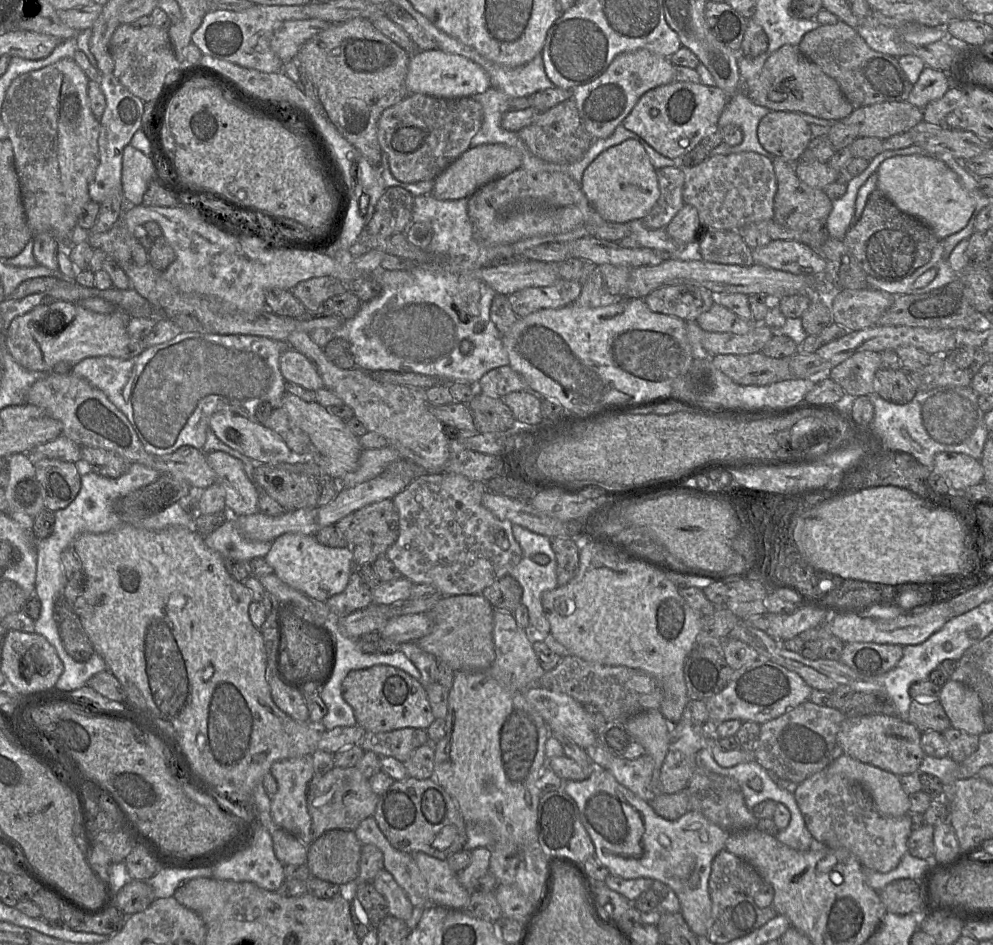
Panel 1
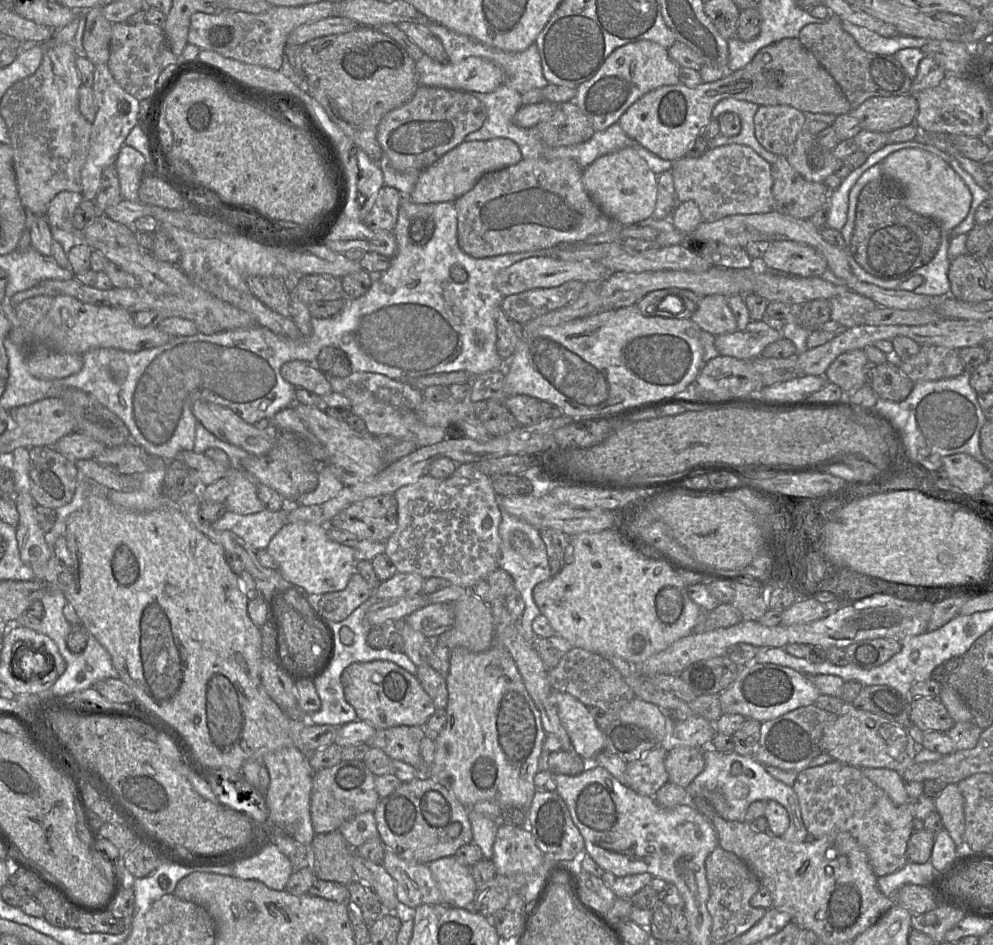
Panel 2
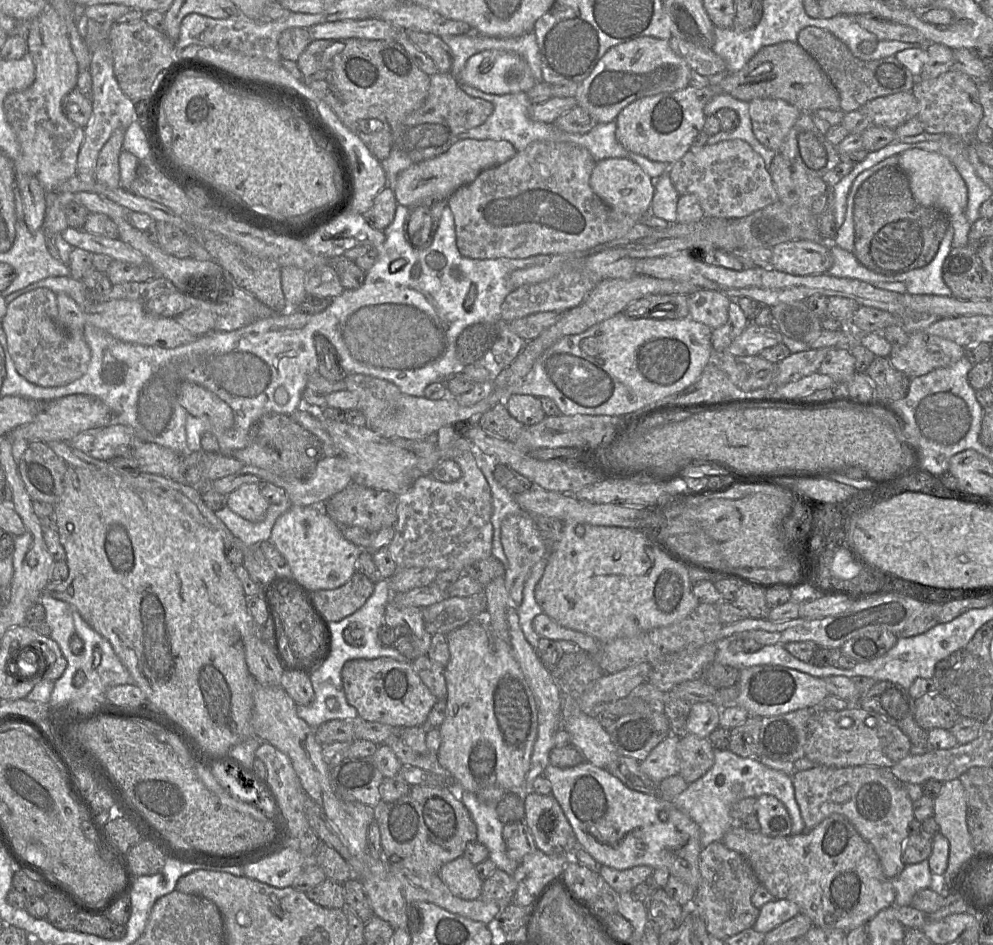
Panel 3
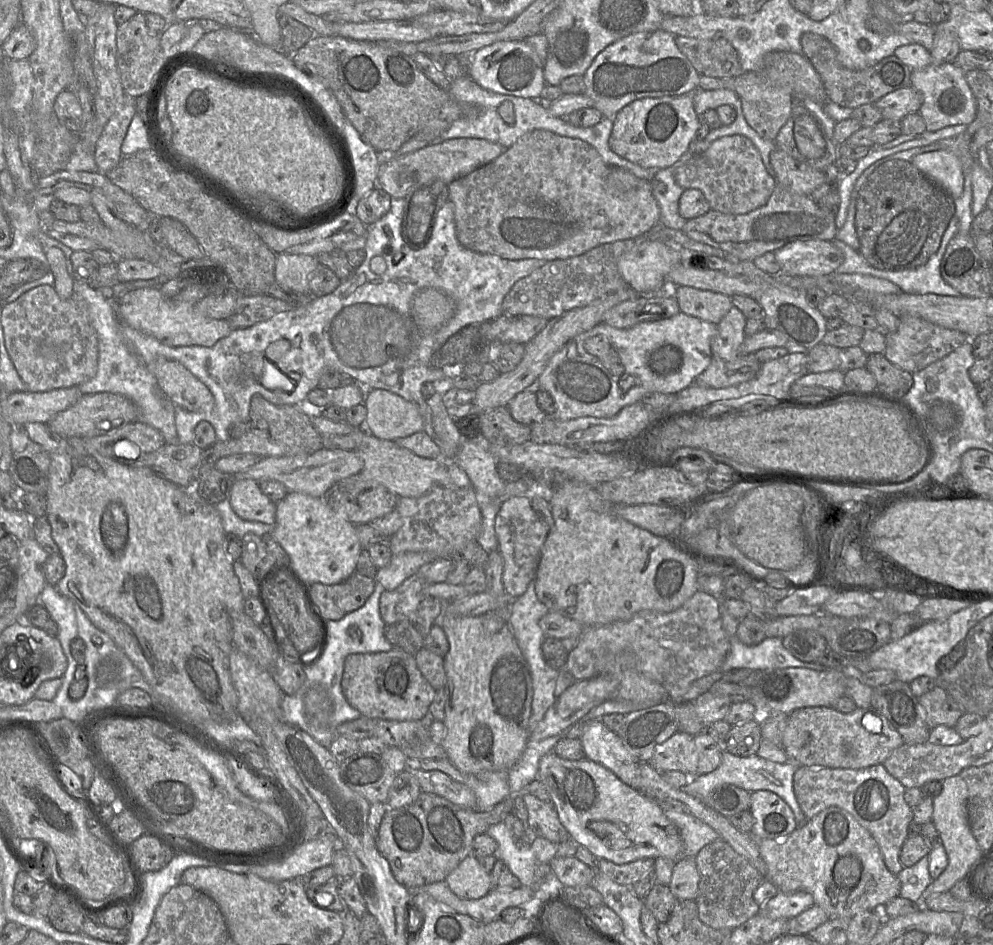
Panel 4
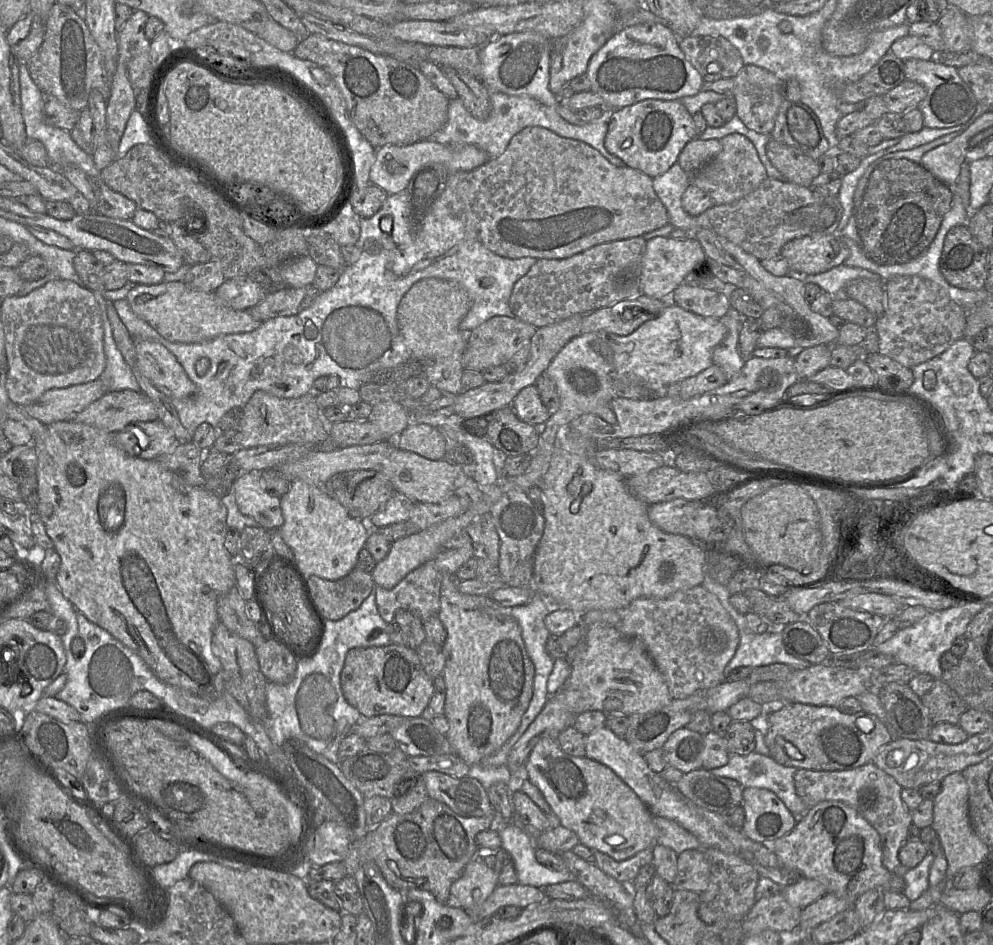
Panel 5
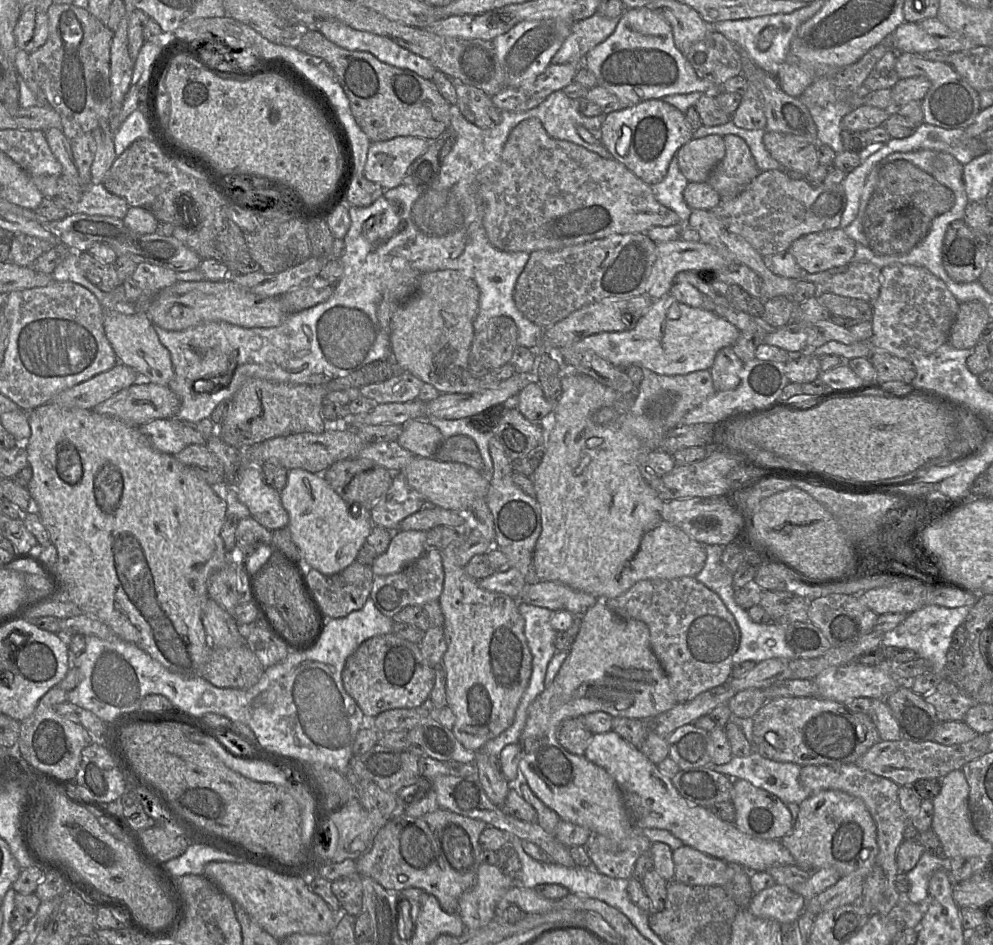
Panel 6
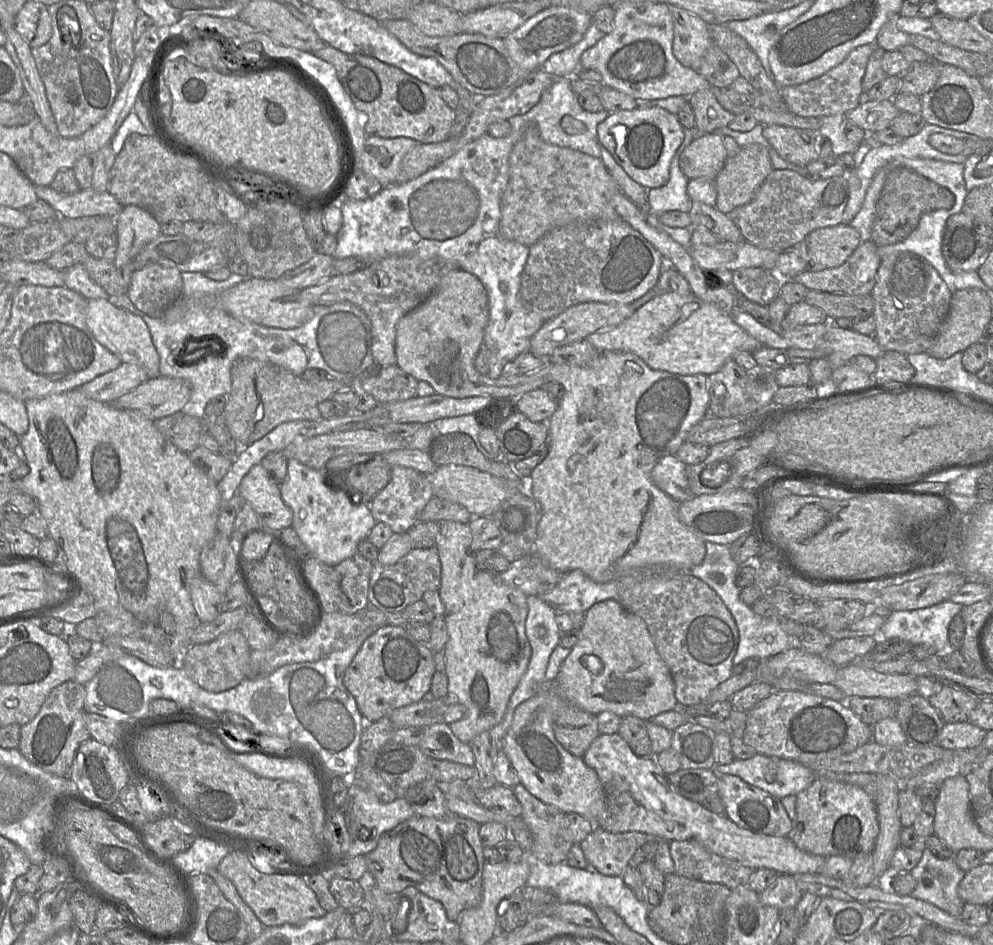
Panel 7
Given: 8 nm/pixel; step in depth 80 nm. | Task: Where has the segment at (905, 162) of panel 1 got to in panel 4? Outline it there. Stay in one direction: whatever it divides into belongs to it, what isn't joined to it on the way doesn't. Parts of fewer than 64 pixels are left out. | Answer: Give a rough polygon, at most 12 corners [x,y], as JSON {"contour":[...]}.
{"contour":[[949,150],[913,165],[953,200],[963,192],[960,158]]}

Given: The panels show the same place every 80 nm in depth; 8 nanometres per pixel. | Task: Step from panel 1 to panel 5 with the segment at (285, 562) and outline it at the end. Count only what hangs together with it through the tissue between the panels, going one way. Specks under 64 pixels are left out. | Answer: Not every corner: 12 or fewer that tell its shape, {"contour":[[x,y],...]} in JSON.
{"contour":[[322,487],[280,498],[282,538],[304,578],[339,580],[371,532]]}

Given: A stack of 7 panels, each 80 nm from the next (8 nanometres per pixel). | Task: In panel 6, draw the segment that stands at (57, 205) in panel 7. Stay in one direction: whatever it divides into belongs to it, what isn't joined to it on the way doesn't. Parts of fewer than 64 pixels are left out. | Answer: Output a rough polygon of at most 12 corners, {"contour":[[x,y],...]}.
{"contour":[[103,183],[84,187],[70,214],[123,220],[130,208]]}

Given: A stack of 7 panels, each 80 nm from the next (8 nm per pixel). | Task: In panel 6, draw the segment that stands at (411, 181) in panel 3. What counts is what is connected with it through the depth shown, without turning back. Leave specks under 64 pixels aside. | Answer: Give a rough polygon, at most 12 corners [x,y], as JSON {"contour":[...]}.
{"contour":[[372,142],[363,174],[384,189],[404,182],[430,143]]}

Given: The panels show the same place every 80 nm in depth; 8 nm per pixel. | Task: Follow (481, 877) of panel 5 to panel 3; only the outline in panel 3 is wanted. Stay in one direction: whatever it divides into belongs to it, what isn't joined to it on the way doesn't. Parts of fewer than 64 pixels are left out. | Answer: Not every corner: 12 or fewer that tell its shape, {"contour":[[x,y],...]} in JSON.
{"contour":[[464,856],[438,876],[458,898],[475,900],[484,881]]}

